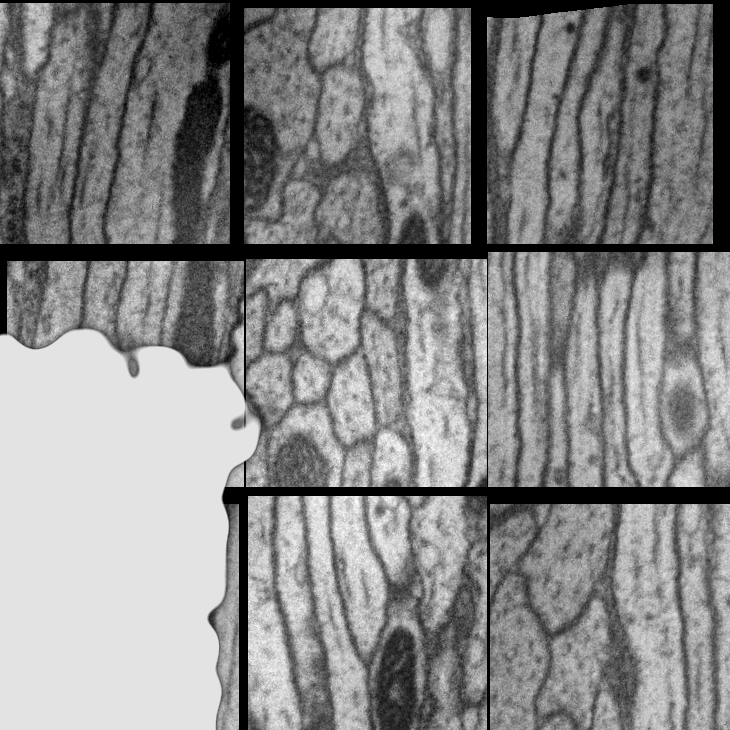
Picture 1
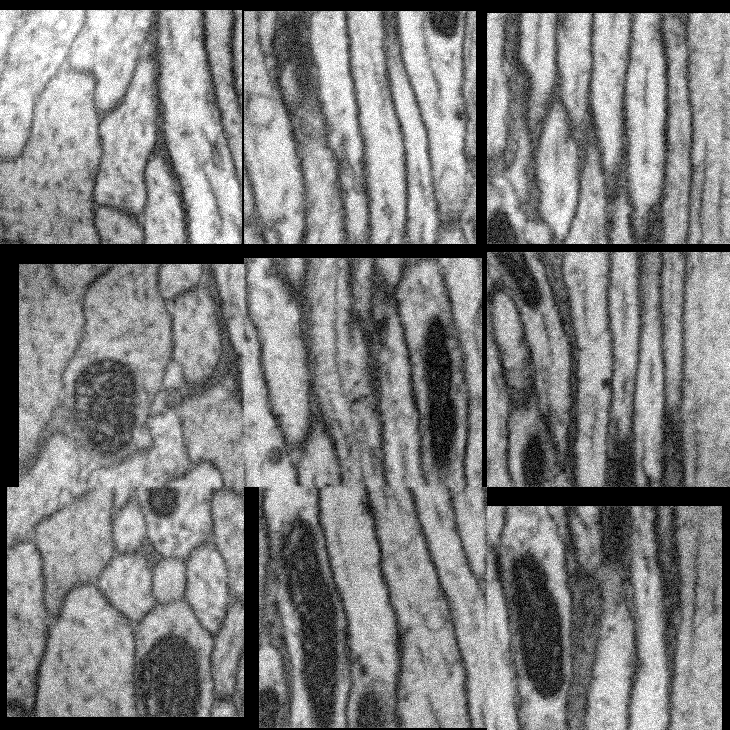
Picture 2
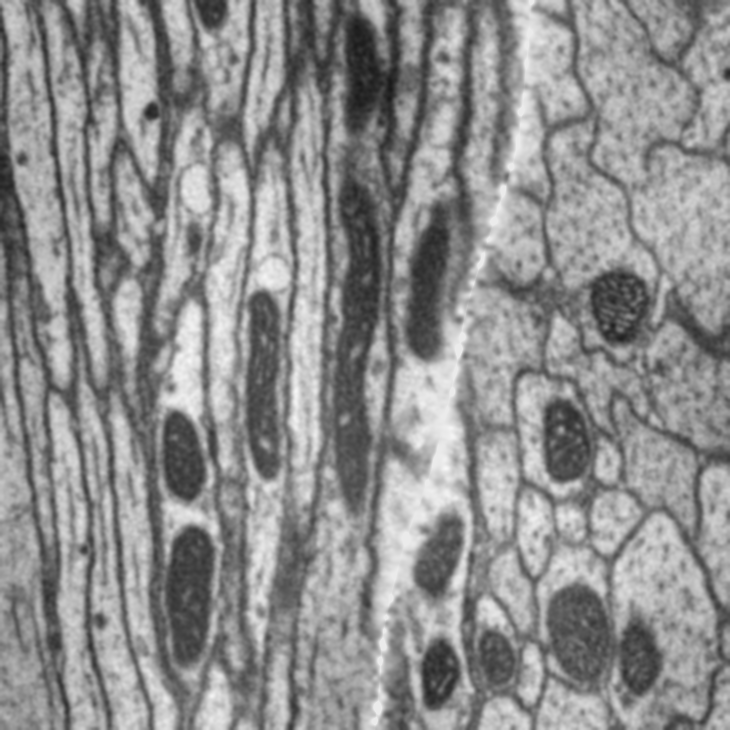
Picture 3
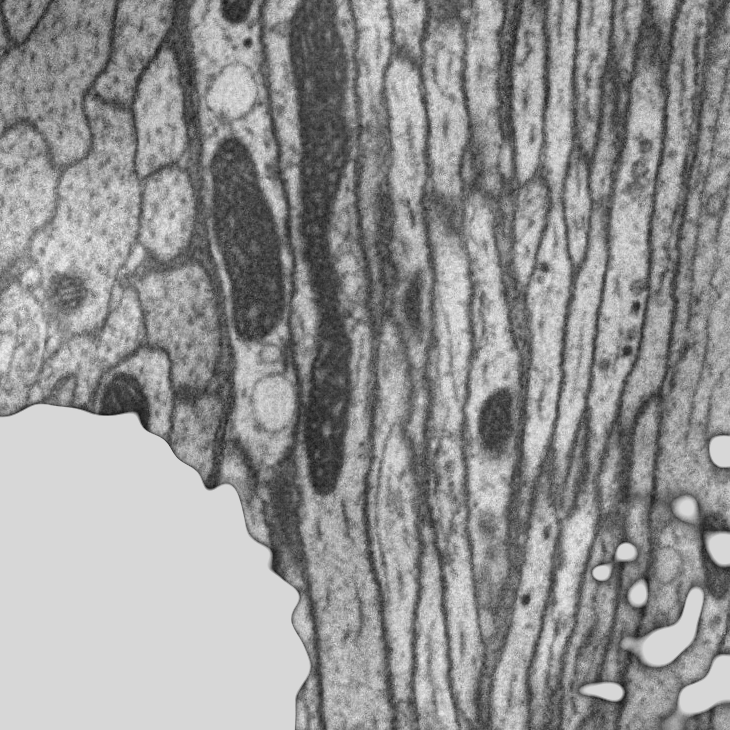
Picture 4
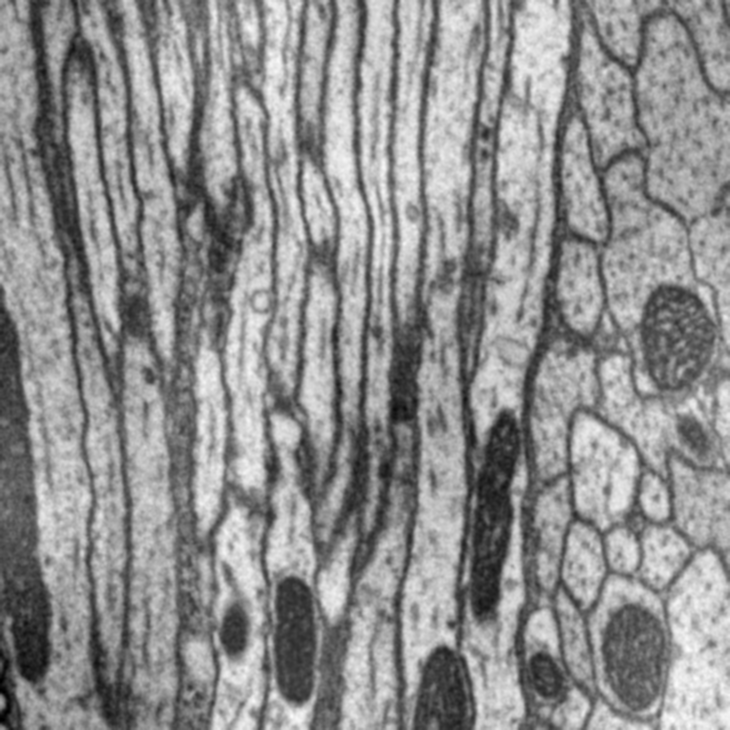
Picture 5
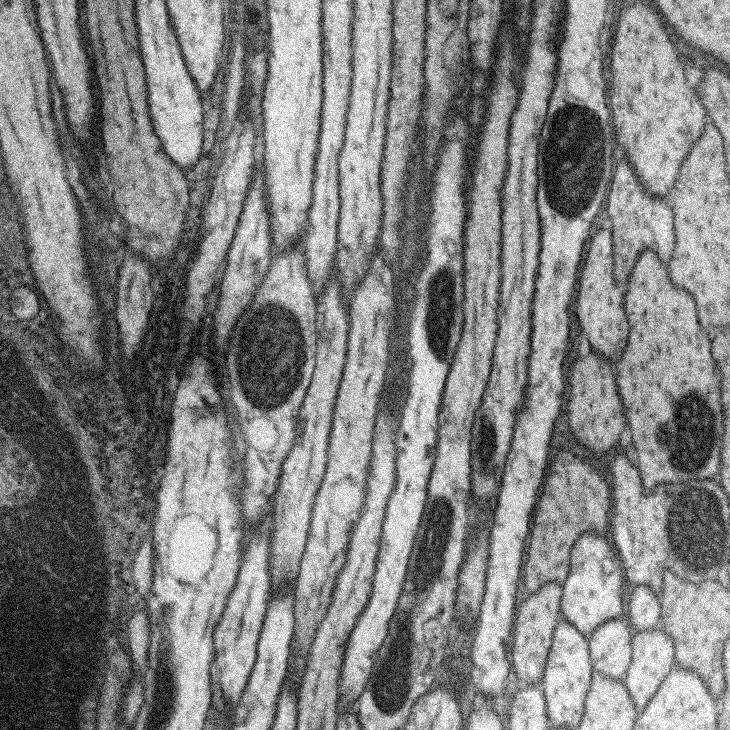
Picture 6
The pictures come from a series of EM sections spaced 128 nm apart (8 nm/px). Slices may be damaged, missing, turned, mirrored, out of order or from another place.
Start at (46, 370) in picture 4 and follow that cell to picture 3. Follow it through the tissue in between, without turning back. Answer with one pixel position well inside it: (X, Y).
(597, 378)

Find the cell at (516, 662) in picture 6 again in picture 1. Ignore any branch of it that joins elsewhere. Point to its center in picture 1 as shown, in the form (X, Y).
(379, 342)

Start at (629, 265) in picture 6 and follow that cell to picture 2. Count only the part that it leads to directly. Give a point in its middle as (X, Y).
(129, 133)

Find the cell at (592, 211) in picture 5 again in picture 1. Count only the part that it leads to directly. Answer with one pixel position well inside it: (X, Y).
(337, 32)

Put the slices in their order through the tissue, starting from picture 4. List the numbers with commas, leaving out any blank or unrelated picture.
4, 3, 2, 5, 1, 6

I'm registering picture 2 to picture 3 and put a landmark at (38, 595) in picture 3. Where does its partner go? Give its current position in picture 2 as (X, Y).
(686, 587)

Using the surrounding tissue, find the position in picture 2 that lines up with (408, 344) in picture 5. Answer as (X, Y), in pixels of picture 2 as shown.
(346, 394)

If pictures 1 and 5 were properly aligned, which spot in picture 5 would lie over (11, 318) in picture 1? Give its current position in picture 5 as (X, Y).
(199, 496)

